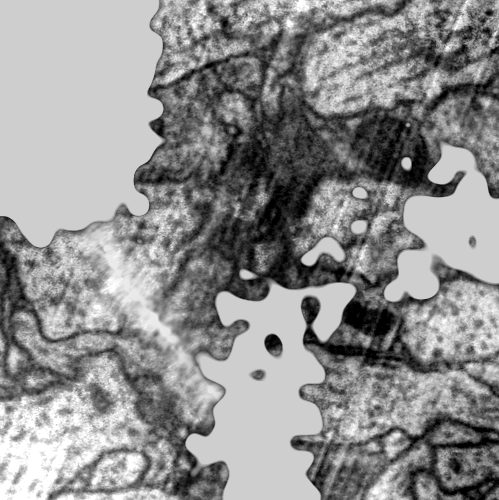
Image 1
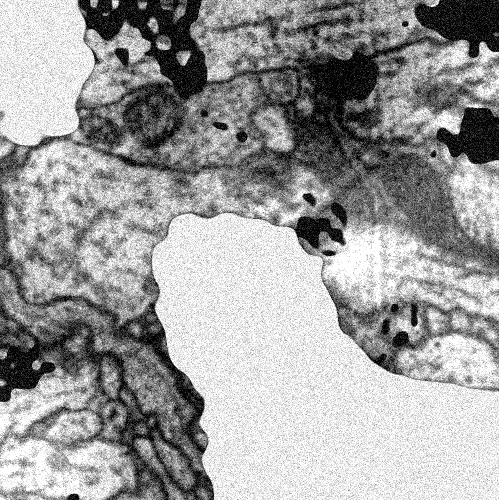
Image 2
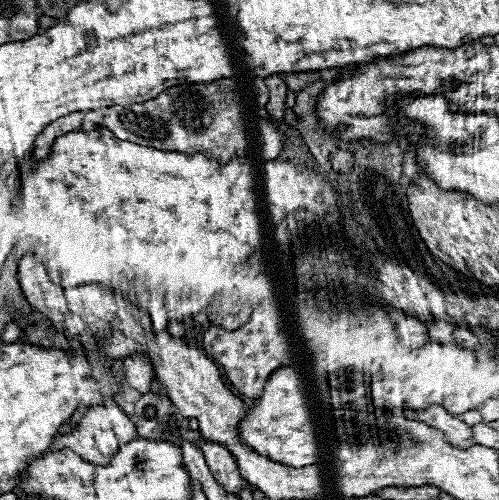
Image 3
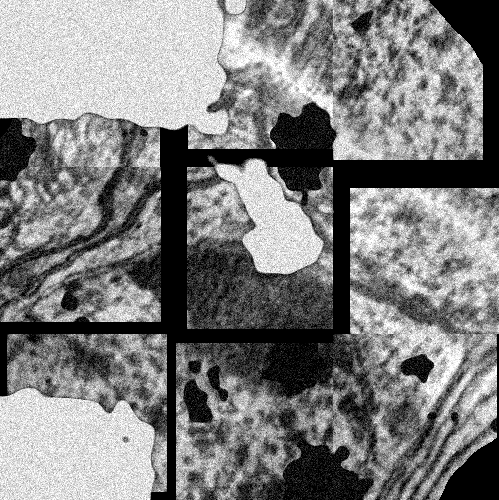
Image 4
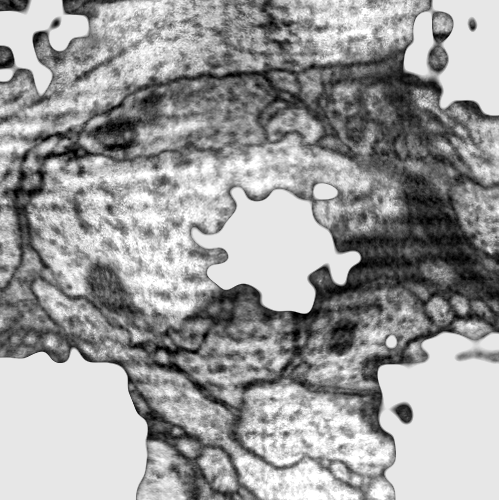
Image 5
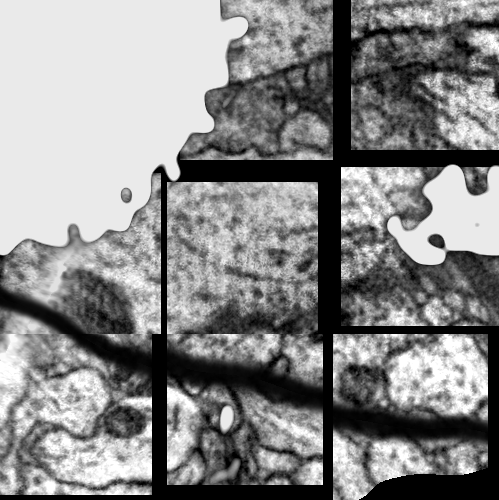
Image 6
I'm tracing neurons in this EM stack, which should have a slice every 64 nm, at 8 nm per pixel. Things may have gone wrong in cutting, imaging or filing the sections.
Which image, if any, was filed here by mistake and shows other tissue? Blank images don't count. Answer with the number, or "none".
4

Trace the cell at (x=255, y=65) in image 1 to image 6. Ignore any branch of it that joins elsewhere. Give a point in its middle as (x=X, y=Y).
(x=297, y=77)

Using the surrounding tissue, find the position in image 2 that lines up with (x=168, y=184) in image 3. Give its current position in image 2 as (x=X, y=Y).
(x=120, y=189)

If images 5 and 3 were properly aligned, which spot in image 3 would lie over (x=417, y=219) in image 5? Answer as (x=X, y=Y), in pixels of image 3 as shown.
(x=380, y=228)

